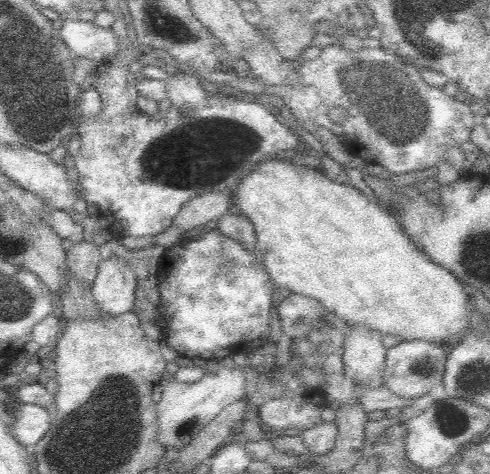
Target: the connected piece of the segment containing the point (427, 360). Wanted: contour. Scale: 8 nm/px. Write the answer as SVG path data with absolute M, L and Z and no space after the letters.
M400 342L388 350L386 368L384 368L384 384L400 398L414 402L420 396L426 396L436 384L444 382L446 372L446 354L448 346L436 346L428 342Z

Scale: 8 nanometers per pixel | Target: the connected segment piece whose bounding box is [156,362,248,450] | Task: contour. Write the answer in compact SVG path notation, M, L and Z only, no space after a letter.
M244 362L238 364L238 368L220 368L214 374L208 374L200 378L194 384L182 384L174 378L174 372L166 372L160 382L162 384L162 400L156 404L156 416L158 416L158 442L166 450L184 448L188 446L198 432L206 424L210 424L226 406L230 406L236 400L246 400L246 374L244 374Z

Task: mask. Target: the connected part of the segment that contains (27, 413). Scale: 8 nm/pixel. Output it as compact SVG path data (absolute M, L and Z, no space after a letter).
M20 404L12 426L12 434L18 444L30 446L38 444L50 430L54 410L44 410L36 404Z

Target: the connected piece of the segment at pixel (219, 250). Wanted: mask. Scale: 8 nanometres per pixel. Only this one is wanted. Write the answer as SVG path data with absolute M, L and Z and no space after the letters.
M220 230L202 232L200 236L184 236L170 250L164 250L162 264L156 272L160 304L154 326L162 330L162 338L168 342L178 356L200 358L200 360L218 360L218 358L236 358L240 360L256 348L266 348L274 344L270 340L270 306L276 284L270 280L264 264L238 240L220 234Z

